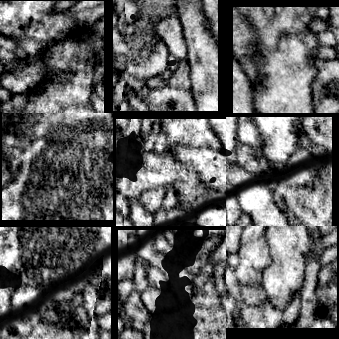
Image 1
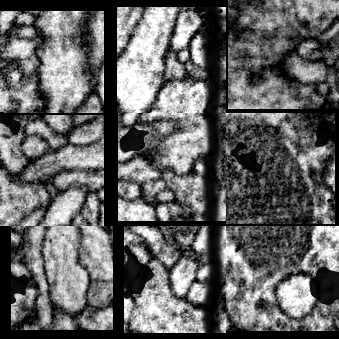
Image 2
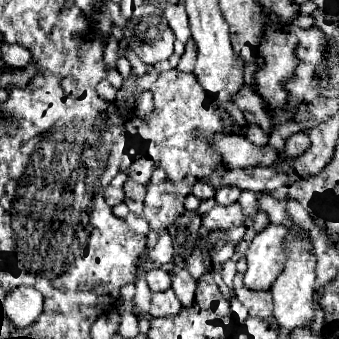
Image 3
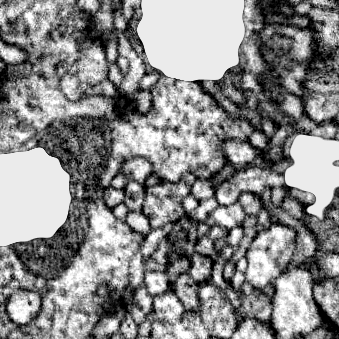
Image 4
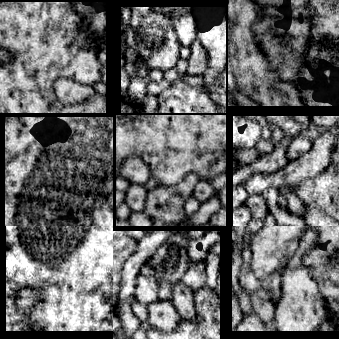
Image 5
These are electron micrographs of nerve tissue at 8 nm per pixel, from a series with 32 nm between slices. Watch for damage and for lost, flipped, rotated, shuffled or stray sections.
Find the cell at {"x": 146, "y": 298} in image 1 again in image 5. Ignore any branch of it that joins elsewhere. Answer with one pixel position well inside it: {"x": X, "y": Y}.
{"x": 162, "y": 317}

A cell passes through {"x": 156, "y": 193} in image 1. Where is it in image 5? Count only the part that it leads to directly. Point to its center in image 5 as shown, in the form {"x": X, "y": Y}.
{"x": 131, "y": 169}

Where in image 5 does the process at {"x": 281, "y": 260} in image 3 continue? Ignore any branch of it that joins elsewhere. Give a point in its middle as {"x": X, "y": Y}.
{"x": 277, "y": 241}

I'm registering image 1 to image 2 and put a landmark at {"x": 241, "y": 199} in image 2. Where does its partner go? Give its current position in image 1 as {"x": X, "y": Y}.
{"x": 84, "y": 197}

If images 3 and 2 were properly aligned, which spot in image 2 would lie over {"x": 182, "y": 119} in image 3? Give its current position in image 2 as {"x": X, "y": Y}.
{"x": 177, "y": 114}

